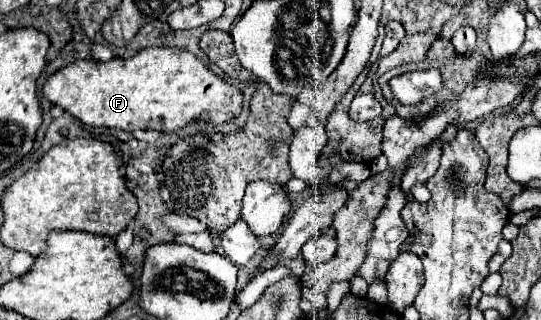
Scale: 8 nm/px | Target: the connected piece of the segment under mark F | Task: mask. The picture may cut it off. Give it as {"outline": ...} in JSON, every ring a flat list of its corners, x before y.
{"outline":[[144,48,136,52,132,58,112,58,108,62,98,60,76,60,72,64,62,66,56,70,42,88,44,98,60,106,64,112,72,114,86,126,98,128,116,128,116,130,158,130,158,132,172,132,192,118,206,118,214,124,230,122,242,110,242,96,240,90,226,84,214,72,210,72,194,54,178,48]]}

